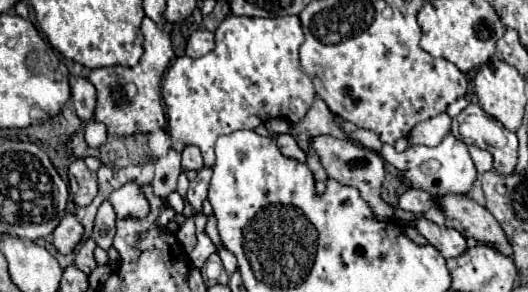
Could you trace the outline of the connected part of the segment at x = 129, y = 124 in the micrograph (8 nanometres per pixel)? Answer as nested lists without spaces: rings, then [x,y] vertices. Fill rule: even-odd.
[[[148,17],[142,21],[142,35],[144,35],[144,55],[136,67],[100,67],[88,73],[88,79],[96,87],[98,105],[94,111],[94,121],[104,123],[110,135],[128,137],[136,133],[154,133],[166,129],[166,117],[160,101],[160,83],[164,71],[168,69],[174,51],[170,35],[152,23]]]

